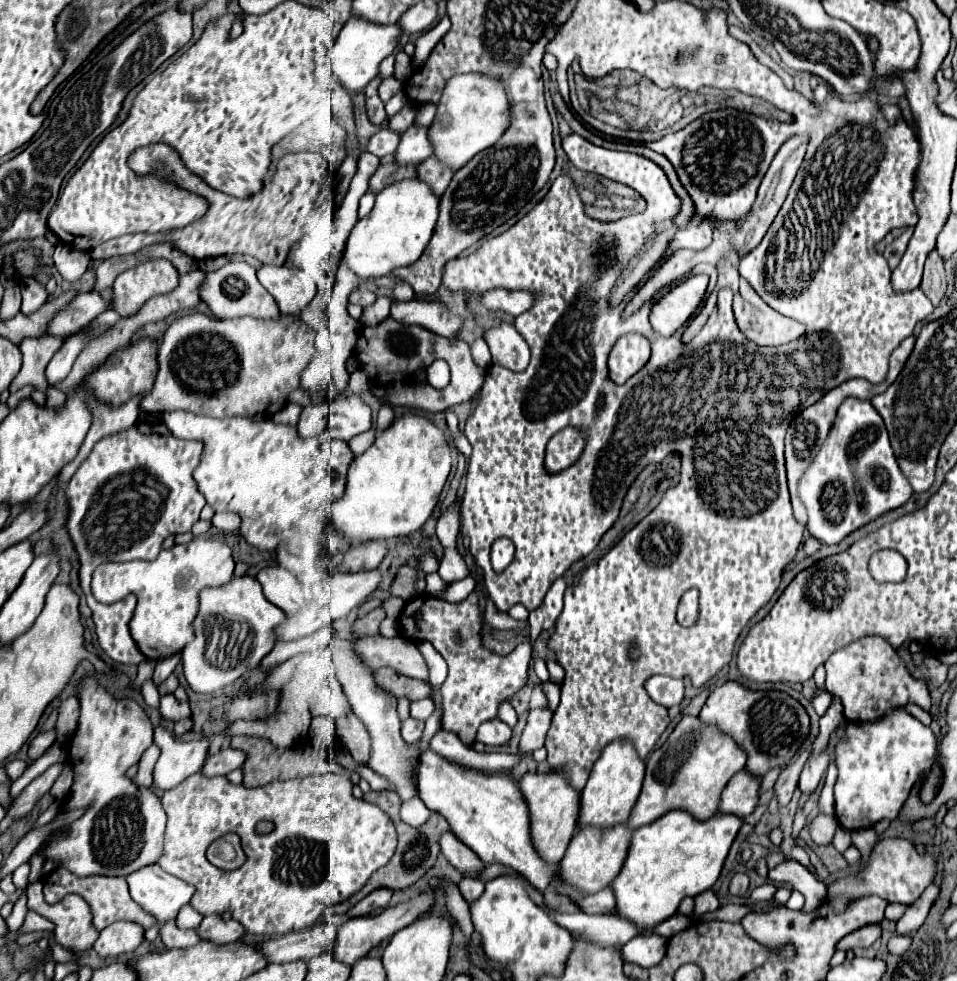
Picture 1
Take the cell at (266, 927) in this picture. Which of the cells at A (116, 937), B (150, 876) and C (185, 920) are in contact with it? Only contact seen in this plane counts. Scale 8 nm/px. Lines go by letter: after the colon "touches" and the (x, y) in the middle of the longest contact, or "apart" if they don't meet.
A: apart
B: touches (177, 878)
C: touches (195, 909)

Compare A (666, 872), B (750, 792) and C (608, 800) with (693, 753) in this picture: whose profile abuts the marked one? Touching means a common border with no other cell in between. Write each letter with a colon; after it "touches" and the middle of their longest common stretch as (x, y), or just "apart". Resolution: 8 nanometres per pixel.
A: touches (674, 810)
B: touches (724, 786)
C: touches (639, 793)

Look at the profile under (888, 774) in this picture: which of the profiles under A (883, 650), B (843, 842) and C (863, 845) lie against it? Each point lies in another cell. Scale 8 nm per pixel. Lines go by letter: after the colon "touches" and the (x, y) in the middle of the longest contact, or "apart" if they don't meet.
A: touches (864, 720)
B: touches (845, 828)
C: touches (861, 828)

